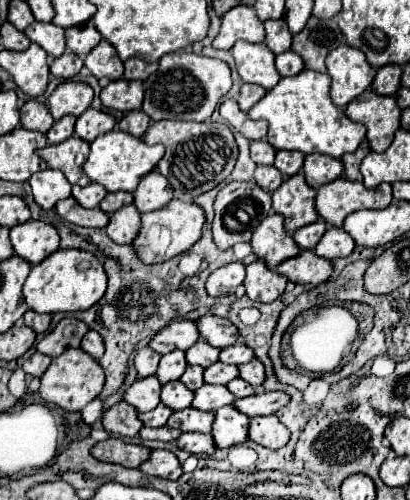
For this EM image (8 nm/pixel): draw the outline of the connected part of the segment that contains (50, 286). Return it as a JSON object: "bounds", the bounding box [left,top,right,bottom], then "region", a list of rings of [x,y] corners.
{"bounds":[23,250,107,314],"region":[[[57,250],[47,256],[41,264],[31,268],[23,284],[23,298],[29,310],[37,314],[55,314],[55,312],[77,312],[89,310],[95,302],[101,300],[107,288],[107,274],[99,260],[85,250]]]}

